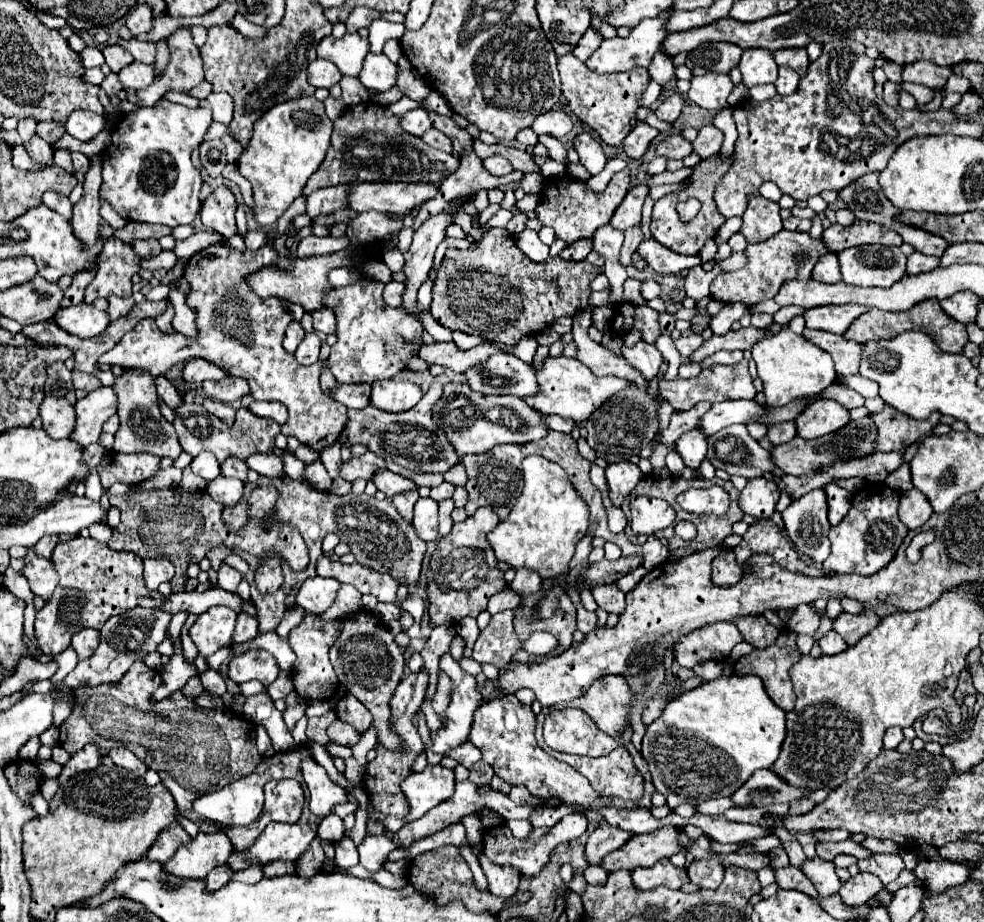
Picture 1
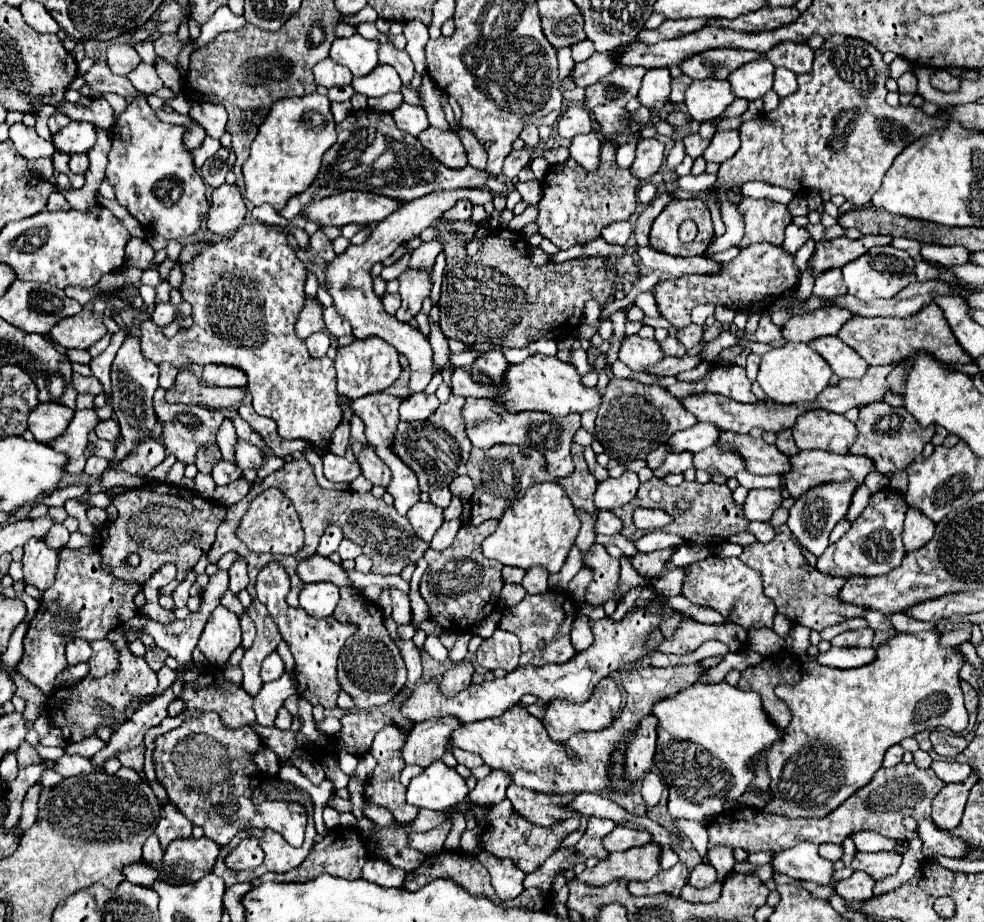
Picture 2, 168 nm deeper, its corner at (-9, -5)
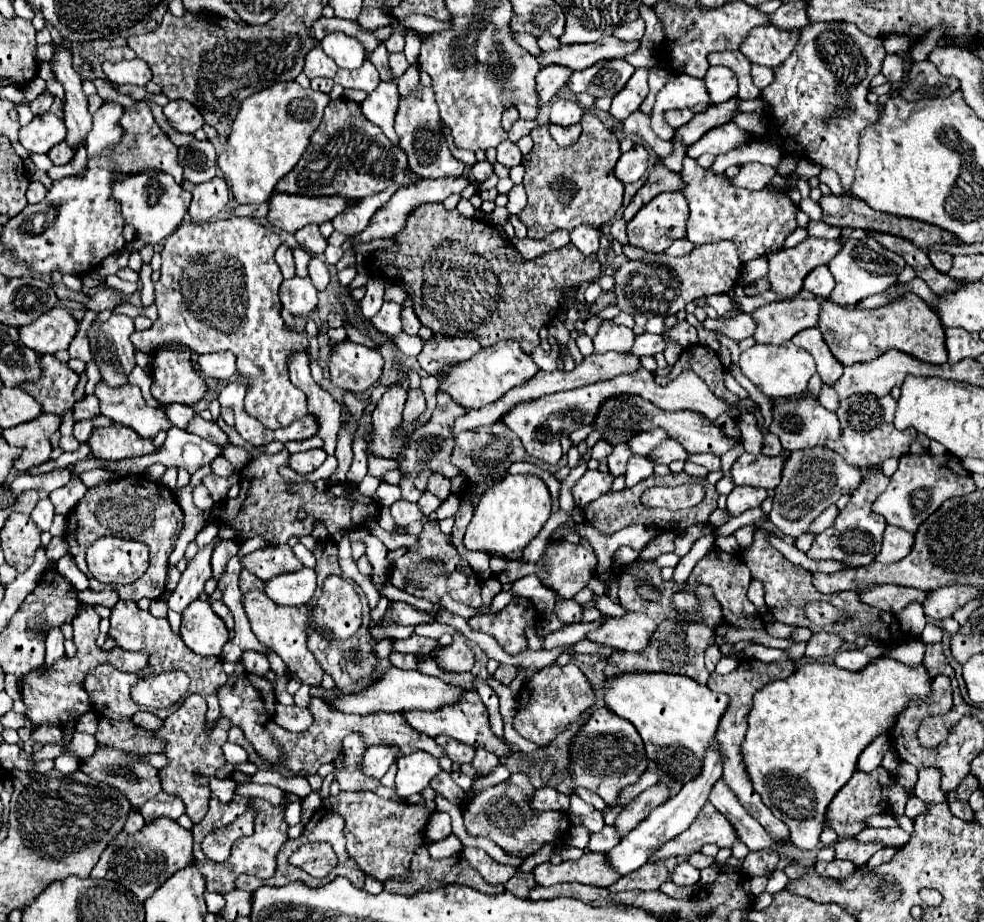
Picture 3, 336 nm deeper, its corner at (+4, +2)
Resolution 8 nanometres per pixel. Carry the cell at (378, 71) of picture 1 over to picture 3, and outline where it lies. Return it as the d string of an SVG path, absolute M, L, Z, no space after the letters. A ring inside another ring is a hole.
M366 59L362 63L362 67L356 69L356 71L338 69L334 83L342 85L344 89L362 89L366 93L372 93L380 83L380 75L378 75L378 69Z

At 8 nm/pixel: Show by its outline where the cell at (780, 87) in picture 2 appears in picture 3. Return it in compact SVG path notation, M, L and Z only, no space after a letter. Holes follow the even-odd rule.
M752 65L752 81L758 89L768 87L774 81L774 71L770 67L762 67L762 65Z

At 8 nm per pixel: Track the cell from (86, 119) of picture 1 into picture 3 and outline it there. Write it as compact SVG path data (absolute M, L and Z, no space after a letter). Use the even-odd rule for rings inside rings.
M54 113L36 115L26 127L20 129L20 143L32 153L48 153L54 145L66 139L66 125Z

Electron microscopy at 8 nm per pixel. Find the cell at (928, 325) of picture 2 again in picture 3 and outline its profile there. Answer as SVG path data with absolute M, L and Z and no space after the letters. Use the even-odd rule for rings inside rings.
M906 293L906 297L898 299L896 303L870 311L856 307L840 307L830 299L822 301L818 327L830 351L834 353L834 357L838 357L838 361L842 361L842 365L876 359L886 349L898 349L934 365L948 361L942 321L938 321L934 309L930 309L930 305L922 301L916 293Z

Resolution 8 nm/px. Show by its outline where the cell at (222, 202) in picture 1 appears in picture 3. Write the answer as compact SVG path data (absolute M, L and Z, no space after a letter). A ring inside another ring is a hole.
M214 177L206 183L194 185L184 181L182 187L186 191L192 193L192 203L190 203L190 217L196 223L212 223L220 217L220 213L226 209L228 199L230 199L230 191L224 179Z

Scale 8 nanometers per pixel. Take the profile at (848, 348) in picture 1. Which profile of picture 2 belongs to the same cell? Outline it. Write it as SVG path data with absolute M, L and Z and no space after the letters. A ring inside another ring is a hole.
M837 336L815 338L809 342L809 348L821 354L829 362L833 374L837 374L841 380L843 378L855 380L863 376L863 372L867 370L867 362L861 360L855 352L851 352L851 348L847 348L847 344L843 344Z

